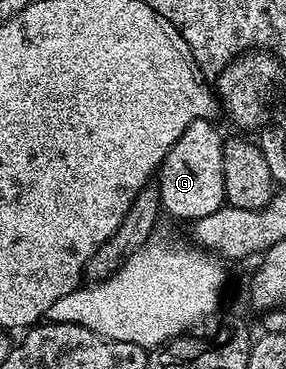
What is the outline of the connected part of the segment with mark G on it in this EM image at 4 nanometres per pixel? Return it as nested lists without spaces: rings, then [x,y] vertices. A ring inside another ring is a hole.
[[[200,118],[170,148],[164,157],[164,163],[158,171],[160,187],[160,204],[165,215],[173,214],[176,218],[195,220],[202,216],[210,216],[218,207],[225,205],[224,173],[222,172],[222,152],[224,142],[213,123],[206,118]]]

